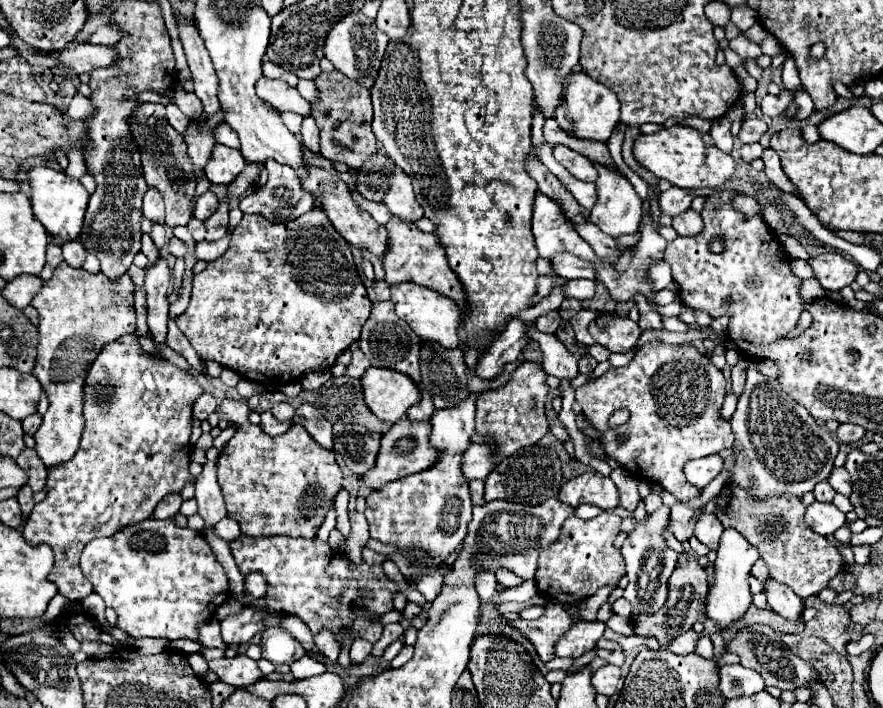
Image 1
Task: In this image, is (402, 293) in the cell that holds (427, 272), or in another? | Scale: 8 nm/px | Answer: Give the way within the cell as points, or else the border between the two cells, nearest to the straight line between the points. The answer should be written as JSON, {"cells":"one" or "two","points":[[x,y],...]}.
{"cells":"two","points":[[391,285],[400,283],[418,284],[418,287],[430,288],[430,291],[435,291],[438,295],[451,299],[454,302]]}

